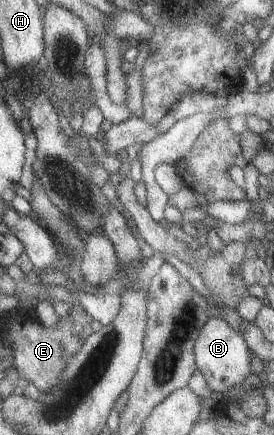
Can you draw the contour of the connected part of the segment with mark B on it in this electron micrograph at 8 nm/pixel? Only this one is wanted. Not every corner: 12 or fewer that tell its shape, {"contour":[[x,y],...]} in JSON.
{"contour":[[222,318],[193,343],[196,369],[214,397],[249,375],[249,348]]}

